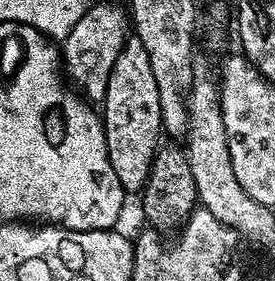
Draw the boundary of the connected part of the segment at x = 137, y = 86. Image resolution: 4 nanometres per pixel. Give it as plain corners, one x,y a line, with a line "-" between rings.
134,34
128,35
121,54
117,54
117,62
113,62
109,86
101,101
101,119
109,166
113,166
117,182
121,182
124,193
142,193
155,152
161,146
163,111
161,94
157,94
157,78
153,78
153,66
149,63
149,50
145,50
145,45

